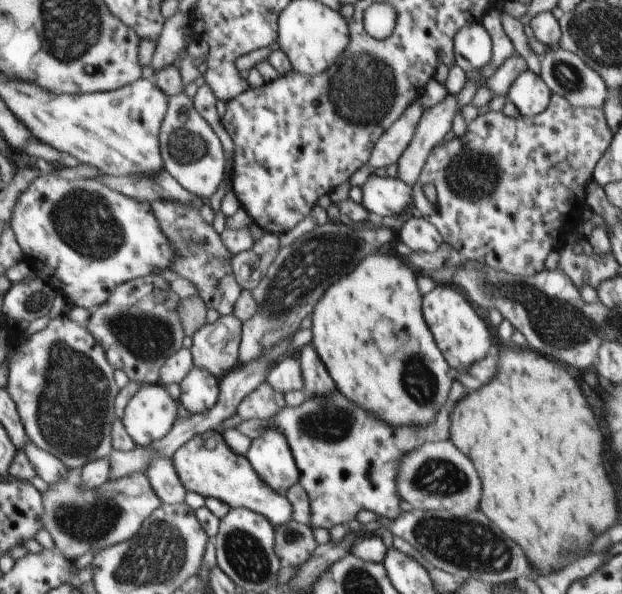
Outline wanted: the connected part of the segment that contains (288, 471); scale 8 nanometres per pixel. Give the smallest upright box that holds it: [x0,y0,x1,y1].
[246,429,300,492]

